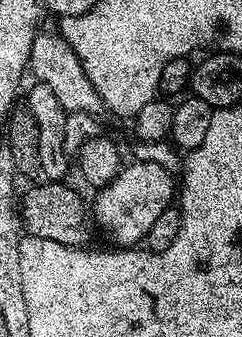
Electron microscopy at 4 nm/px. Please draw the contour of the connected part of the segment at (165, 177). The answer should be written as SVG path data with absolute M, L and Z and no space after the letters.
M137 162L125 165L120 175L109 186L103 187L94 202L94 222L113 238L120 248L132 248L148 237L154 220L173 205L172 197L178 194L178 186L172 183L173 171L153 162Z

